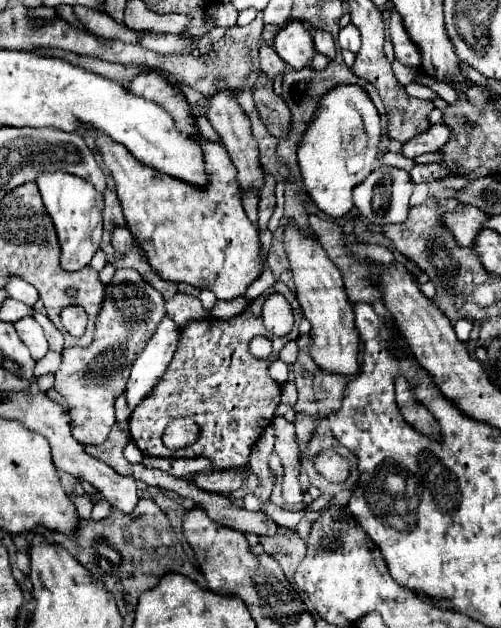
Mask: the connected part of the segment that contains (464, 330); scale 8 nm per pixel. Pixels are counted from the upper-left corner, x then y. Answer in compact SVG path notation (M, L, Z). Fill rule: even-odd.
M460 319L460 321L454 323L454 331L456 331L456 337L458 337L462 343L466 343L468 337L470 337L470 331L472 331L472 323L466 321L466 319Z

